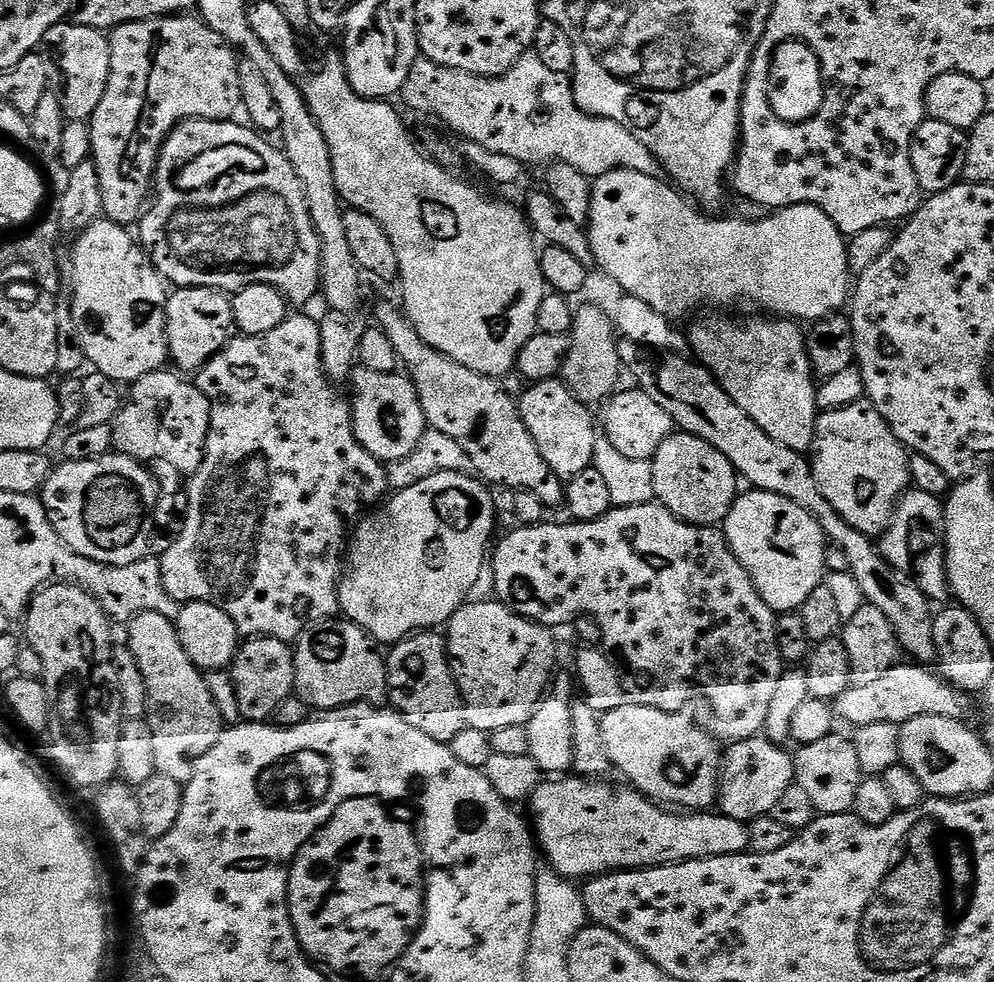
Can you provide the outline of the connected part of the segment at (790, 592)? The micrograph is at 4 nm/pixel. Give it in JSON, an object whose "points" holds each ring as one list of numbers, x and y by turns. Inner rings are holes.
{"points":[[748,490,745,496,744,493,737,495,732,509,728,511,728,517,722,521,722,531,733,554,752,575,760,596,773,612,795,613,804,605,806,598,810,598,810,594,814,594,814,590,825,583,824,559,828,556,829,545,826,543,824,531,820,528,820,521,807,508,794,503,790,498,780,496,777,492,759,490]]}

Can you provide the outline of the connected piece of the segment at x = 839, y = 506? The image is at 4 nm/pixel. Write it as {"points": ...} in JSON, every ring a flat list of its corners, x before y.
{"points":[[867,403,820,412,816,421,816,442,810,463,822,494,830,506,856,532,879,537,892,522,900,497,910,488,909,453,890,426]]}

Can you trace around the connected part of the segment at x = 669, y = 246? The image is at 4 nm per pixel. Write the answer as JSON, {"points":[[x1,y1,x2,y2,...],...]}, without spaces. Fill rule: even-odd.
{"points":[[616,168,595,177,592,185,592,208,588,211,590,223,587,225,588,244,592,248,592,254,596,262,602,264,604,271,616,284,621,284,623,291,630,296,637,296,672,322,678,322,683,316,704,308,707,304,713,304,716,308,728,308,731,304,753,304,761,308,761,313,771,314,776,318,787,318,797,322,815,322,824,320,827,316,839,313,840,308,849,303,850,280,848,284,848,248,846,238,838,230,838,226,820,209,816,204,795,204,789,208,782,208,773,211,771,214,764,214,761,220,719,220,716,216,703,216,701,209,695,203,689,202,671,183,663,184,663,179,647,176,638,170,629,168]]}

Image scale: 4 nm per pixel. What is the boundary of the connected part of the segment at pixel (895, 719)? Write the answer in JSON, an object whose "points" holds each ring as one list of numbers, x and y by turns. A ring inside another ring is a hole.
{"points":[[897,662,873,680,853,683,834,702,836,715,841,721,856,724,857,729,871,724,896,724,910,722,923,716,937,716,963,721,965,693,943,675,935,676,928,666,916,662]]}

